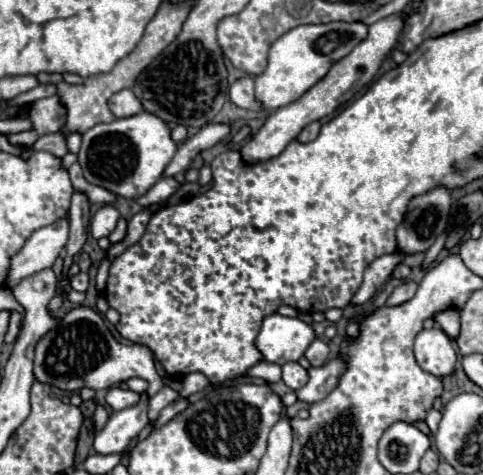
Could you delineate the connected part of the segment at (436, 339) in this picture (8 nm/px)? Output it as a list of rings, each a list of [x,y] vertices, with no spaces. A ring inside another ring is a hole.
[[[440,327],[422,329],[414,341],[414,355],[418,365],[438,377],[450,375],[456,365],[456,351],[452,341]]]

